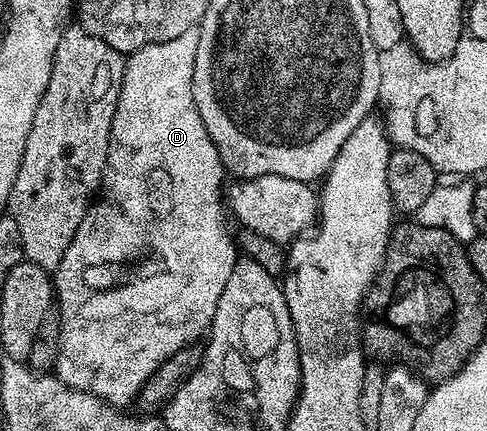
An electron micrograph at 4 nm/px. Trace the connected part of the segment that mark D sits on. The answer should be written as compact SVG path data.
M193 29L181 32L181 36L173 36L173 40L149 44L126 55L123 83L117 96L117 108L113 112L113 124L109 132L109 152L101 189L87 209L77 232L73 232L73 244L65 246L65 256L61 256L61 264L53 271L57 314L59 310L59 355L55 358L54 373L66 386L72 386L86 394L95 394L102 402L110 402L116 408L126 407L126 402L134 403L145 380L149 380L149 376L153 376L153 372L157 372L157 368L161 368L161 364L165 364L165 360L169 360L173 352L192 345L199 337L202 339L208 333L217 300L221 300L221 292L229 280L229 272L233 272L237 261L237 246L233 241L233 234L227 231L228 215L221 197L221 186L219 190L219 177L224 177L225 174L223 161L219 158L217 148L201 120L201 112L197 112L197 104L193 100L193 68L198 43L198 29Z

